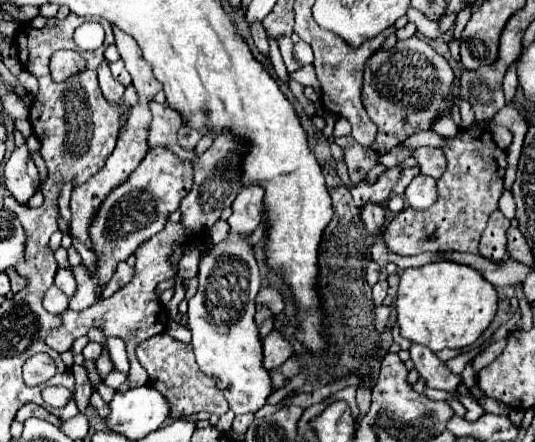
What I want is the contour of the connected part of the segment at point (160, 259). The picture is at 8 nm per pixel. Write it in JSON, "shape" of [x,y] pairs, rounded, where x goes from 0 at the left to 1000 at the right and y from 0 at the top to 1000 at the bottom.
{"shape":[[[314,502],[307,511],[307,520],[284,538],[277,538],[273,548],[265,548],[250,579],[254,579],[254,620],[247,629],[247,638],[232,652],[224,652],[209,674],[202,679],[187,679],[179,683],[176,692],[168,692],[164,701],[153,701],[153,706],[138,706],[138,701],[120,701],[108,719],[116,724],[108,742],[93,747],[82,765],[82,774],[105,792],[105,796],[123,796],[131,792],[135,774],[150,760],[161,756],[161,747],[168,738],[187,738],[194,747],[198,760],[217,760],[217,765],[228,765],[232,778],[236,778],[236,796],[239,796],[239,814],[243,814],[243,873],[265,873],[265,869],[277,869],[277,846],[273,837],[258,824],[254,805],[250,805],[250,787],[273,769],[273,765],[284,765],[292,756],[303,756],[310,747],[310,729],[314,729],[314,710],[310,710],[310,697],[295,683],[295,670],[292,670],[292,647],[303,638],[303,633],[314,633],[321,629],[329,615],[333,615],[333,597],[329,593],[318,593],[318,579],[325,570],[329,557],[340,557],[348,561],[348,552],[355,552],[359,543],[366,543],[370,529],[359,529],[351,525],[340,507],[325,507],[325,502]]]}

